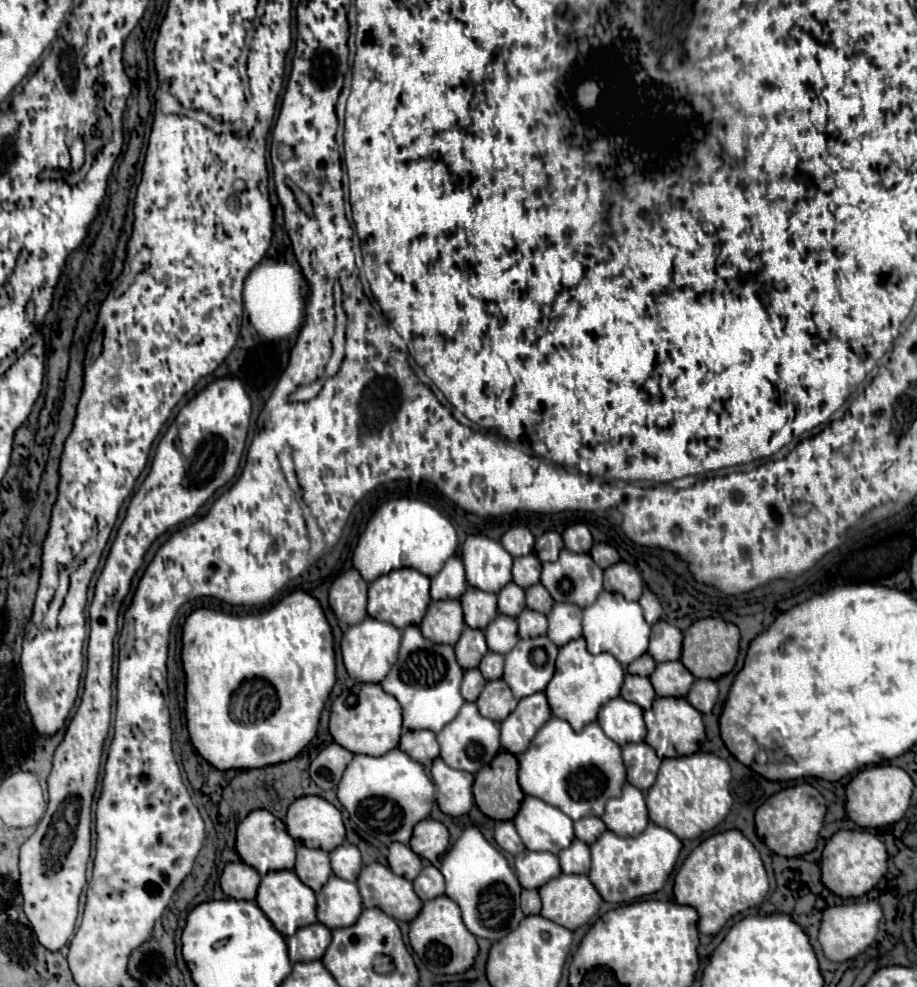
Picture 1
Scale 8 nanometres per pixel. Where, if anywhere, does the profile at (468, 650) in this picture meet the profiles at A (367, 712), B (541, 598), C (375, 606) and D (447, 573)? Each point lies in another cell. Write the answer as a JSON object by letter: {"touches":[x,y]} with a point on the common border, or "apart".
{"A":"apart","B":"apart","C":"apart","D":"apart"}

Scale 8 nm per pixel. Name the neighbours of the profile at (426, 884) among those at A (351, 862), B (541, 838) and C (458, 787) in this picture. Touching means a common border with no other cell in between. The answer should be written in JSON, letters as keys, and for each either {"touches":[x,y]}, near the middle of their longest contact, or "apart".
{"A":"apart","B":"apart","C":"apart"}

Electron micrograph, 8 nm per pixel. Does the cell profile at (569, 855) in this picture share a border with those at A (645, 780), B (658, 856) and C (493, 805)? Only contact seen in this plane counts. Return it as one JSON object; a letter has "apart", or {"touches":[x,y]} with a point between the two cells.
{"A":"apart","B":{"touches":[590,860]},"C":"apart"}

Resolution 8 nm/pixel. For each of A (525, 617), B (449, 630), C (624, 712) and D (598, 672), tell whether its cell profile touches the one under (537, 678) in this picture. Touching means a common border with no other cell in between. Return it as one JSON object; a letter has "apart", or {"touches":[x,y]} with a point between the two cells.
{"A":{"touches":[533,636]},"B":"apart","C":"apart","D":{"touches":[554,669]}}

